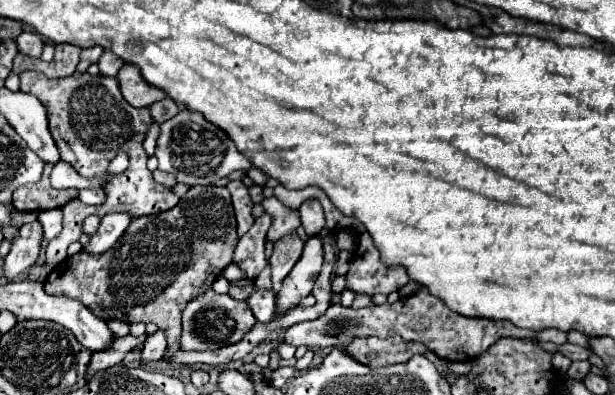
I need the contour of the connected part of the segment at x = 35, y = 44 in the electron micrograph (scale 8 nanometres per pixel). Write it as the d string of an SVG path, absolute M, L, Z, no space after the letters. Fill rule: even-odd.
M24 31L22 35L18 35L16 43L18 43L18 51L24 53L24 55L28 55L28 57L40 57L42 47L44 47L40 35L28 33L28 31Z

